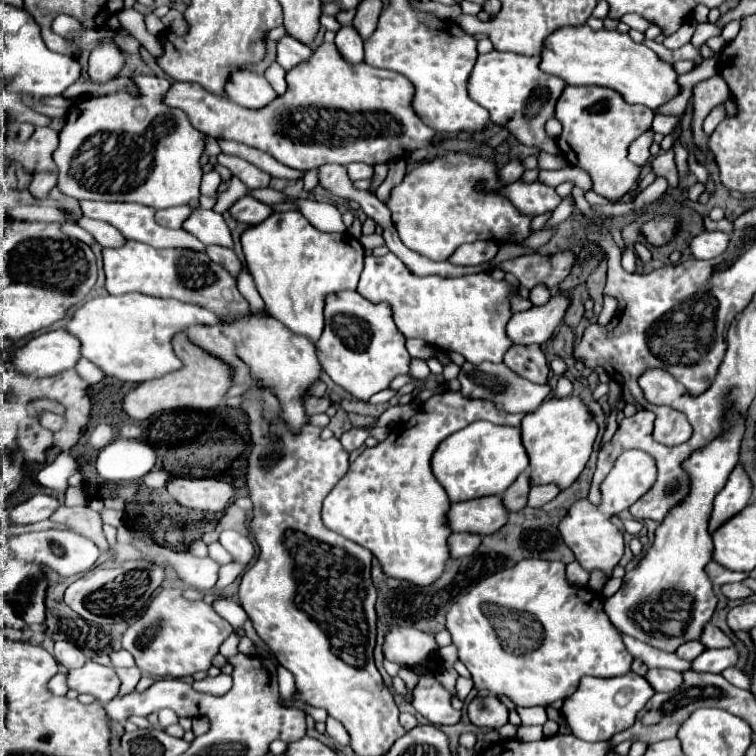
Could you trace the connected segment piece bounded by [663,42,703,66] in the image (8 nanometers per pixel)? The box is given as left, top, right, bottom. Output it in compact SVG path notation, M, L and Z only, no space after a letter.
M691 42L685 44L685 46L679 48L679 50L667 50L667 48L663 48L663 56L679 56L679 58L687 58L687 60L693 60L695 66L699 66L699 64L703 62L699 50L697 50Z

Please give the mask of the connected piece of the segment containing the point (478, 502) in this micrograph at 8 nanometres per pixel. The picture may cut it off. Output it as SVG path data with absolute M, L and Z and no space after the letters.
M499 494L483 496L467 502L451 504L447 514L453 532L473 532L473 534L493 534L503 524L507 524L507 508Z

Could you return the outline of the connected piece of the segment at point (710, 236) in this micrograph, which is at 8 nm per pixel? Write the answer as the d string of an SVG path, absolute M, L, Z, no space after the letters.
M703 232L691 240L691 252L697 260L711 260L727 250L729 234L725 232Z

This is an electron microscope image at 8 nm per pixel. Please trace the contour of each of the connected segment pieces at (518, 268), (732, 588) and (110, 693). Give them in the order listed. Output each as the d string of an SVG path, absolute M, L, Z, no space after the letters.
M565 250L553 256L541 256L541 254L519 256L499 264L497 268L511 272L527 290L533 290L537 284L555 290L569 276L573 264L575 264L575 254L571 250Z
M725 584L725 586L721 588L721 592L723 592L729 600L745 600L745 598L749 598L749 596L753 594L753 590L747 588L745 584Z
M87 660L85 666L75 668L67 676L69 688L77 690L79 694L91 694L97 700L111 700L119 692L119 678L113 668L99 666Z

